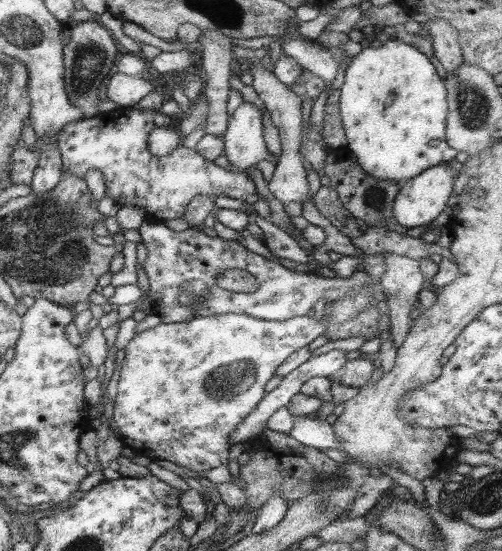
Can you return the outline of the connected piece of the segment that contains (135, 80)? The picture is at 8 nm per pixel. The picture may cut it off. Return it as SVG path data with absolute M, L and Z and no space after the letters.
M115 73L105 87L107 99L125 107L133 107L135 103L139 103L145 95L149 95L153 91L153 83L141 79L141 77L133 77L133 75L125 75L125 73Z

